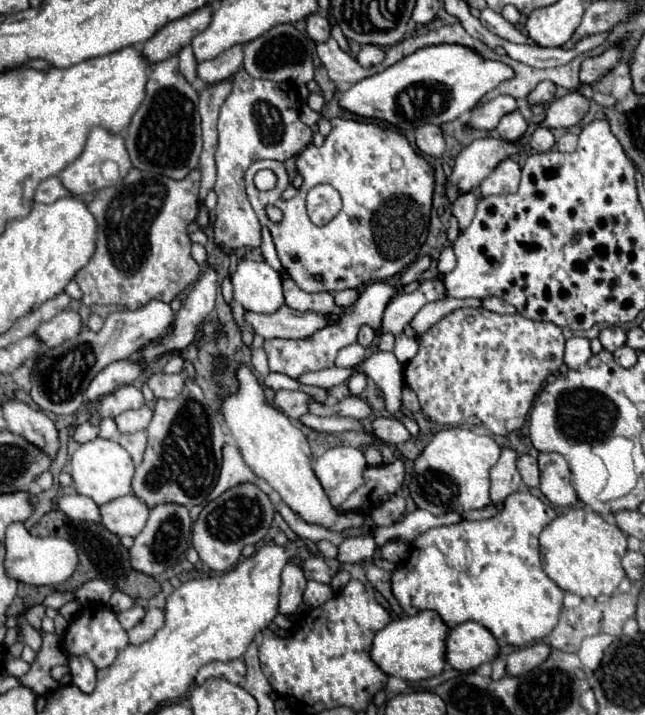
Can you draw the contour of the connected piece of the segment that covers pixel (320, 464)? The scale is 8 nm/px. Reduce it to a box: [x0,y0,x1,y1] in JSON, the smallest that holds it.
[314,447,366,507]

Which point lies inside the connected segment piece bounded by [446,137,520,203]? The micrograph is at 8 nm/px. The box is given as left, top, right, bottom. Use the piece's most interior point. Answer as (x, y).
(476, 161)

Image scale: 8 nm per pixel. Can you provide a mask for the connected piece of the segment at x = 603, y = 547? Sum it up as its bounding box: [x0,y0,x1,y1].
[540,509,626,597]

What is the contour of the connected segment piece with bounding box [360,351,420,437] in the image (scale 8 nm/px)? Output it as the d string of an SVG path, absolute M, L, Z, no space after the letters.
M378 351L374 353L370 359L366 359L362 365L360 365L360 371L364 371L370 379L374 379L384 397L386 397L386 409L396 415L406 427L408 431L416 437L420 433L420 427L416 421L410 421L408 417L404 417L400 413L400 393L402 393L402 363L392 355L392 353L386 353L386 351Z

